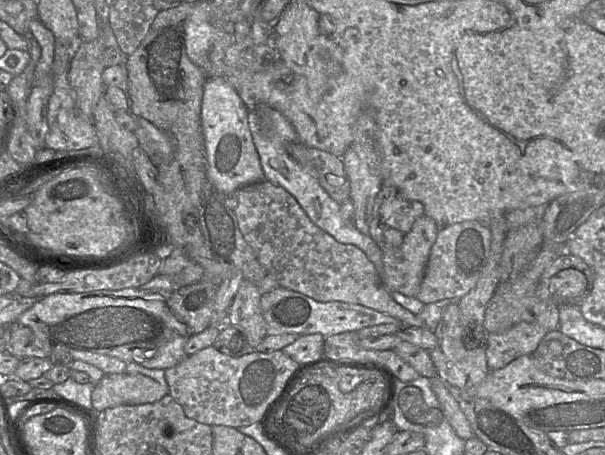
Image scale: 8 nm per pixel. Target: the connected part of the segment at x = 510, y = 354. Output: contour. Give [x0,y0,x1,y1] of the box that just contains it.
[486,322,548,370]

